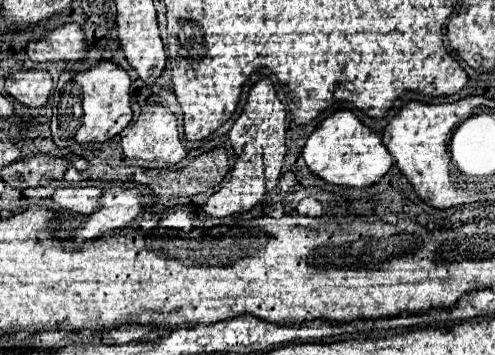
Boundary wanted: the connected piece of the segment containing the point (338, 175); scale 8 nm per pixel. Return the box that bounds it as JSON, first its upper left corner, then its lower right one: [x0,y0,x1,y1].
[303,111,393,189]

